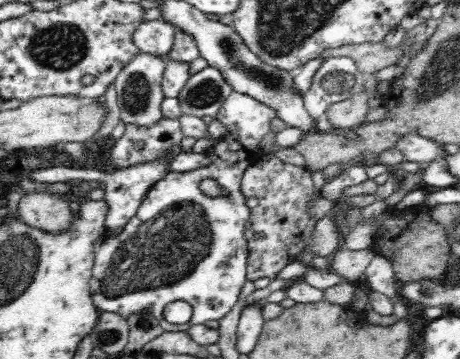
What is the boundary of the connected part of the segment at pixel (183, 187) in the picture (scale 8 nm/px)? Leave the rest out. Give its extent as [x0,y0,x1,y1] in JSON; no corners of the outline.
[92,91,275,332]

